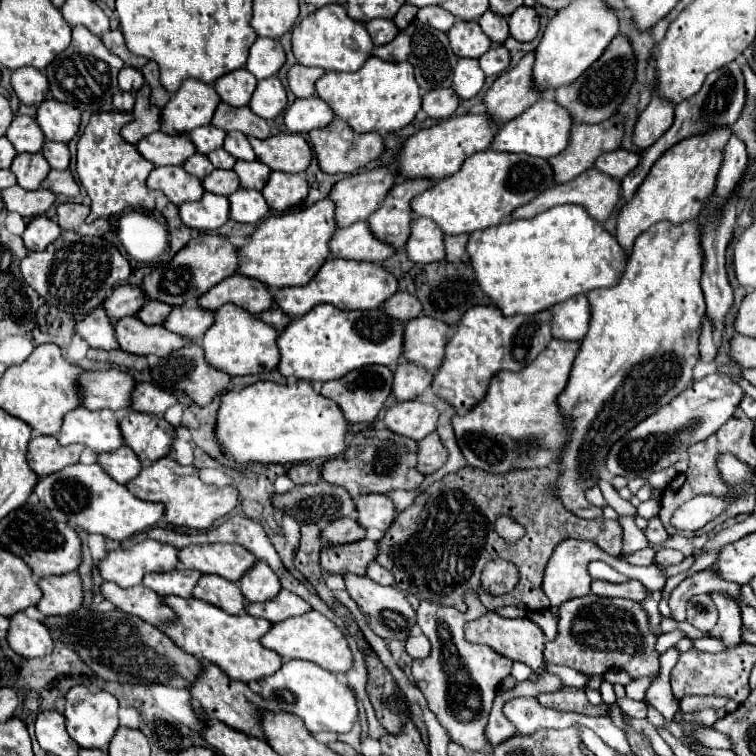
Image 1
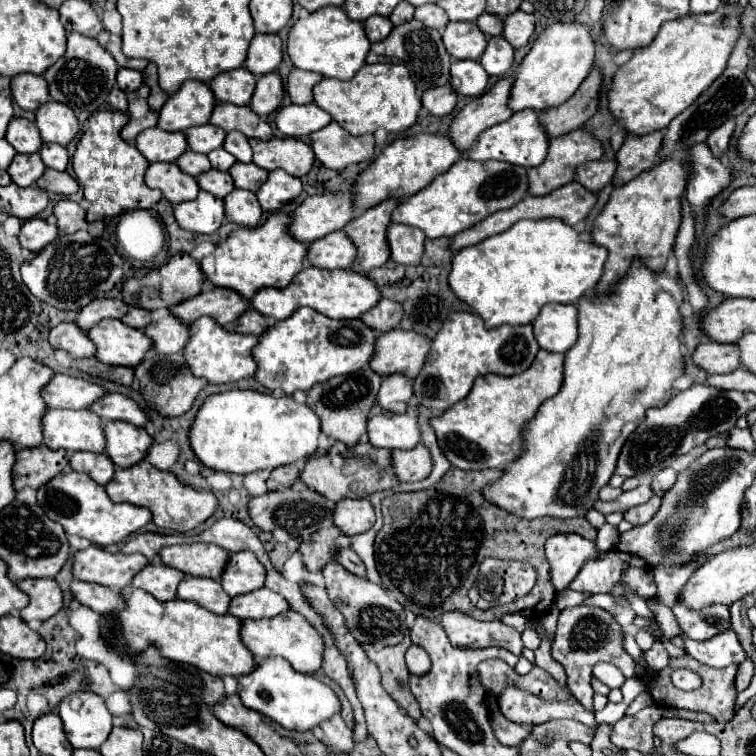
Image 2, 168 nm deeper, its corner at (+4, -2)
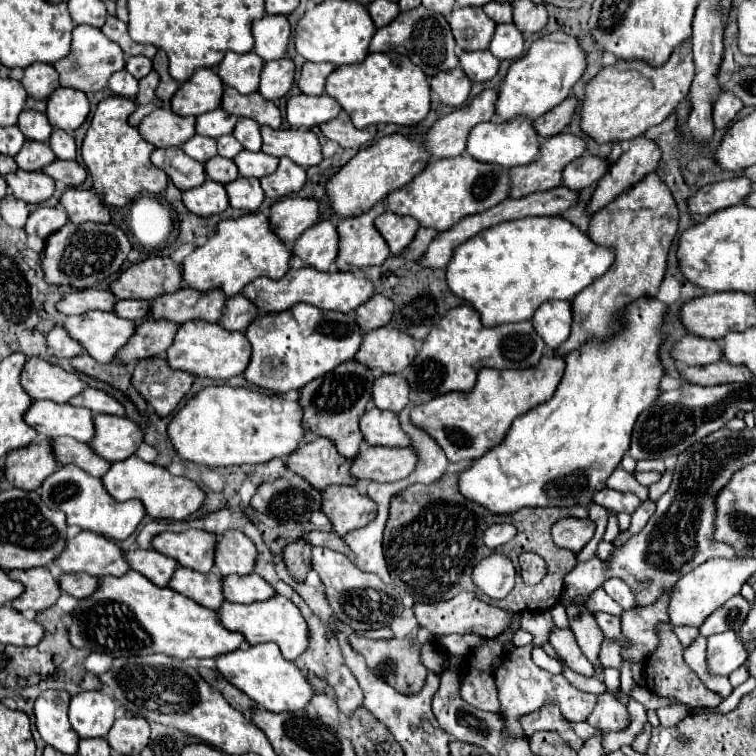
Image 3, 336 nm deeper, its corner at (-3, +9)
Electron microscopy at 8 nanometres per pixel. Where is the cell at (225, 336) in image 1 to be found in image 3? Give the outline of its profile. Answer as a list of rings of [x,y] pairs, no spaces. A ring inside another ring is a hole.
[[[190,321],[180,325],[174,343],[166,353],[166,359],[170,361],[170,367],[184,369],[198,377],[230,379],[246,371],[246,365],[250,363],[250,343],[246,341],[244,333],[230,333],[228,329],[222,329],[222,325],[218,323]]]

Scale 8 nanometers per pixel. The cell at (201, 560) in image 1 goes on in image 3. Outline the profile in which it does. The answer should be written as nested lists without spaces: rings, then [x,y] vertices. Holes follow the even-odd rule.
[[[188,529],[182,533],[166,531],[154,537],[152,547],[168,557],[174,557],[182,567],[208,573],[214,565],[216,535],[198,529]]]

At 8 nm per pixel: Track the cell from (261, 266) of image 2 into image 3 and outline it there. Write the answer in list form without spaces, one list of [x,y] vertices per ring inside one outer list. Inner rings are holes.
[[[250,213],[218,223],[216,235],[182,261],[184,283],[198,291],[222,289],[226,297],[238,295],[256,277],[282,279],[290,271],[290,249],[274,233],[264,213]]]

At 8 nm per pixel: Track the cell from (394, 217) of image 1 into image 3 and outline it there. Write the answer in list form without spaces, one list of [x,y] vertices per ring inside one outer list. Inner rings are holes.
[[[378,203],[368,213],[338,221],[340,251],[336,263],[340,271],[382,265],[390,257],[390,249],[374,225],[374,219],[384,211],[384,203]]]

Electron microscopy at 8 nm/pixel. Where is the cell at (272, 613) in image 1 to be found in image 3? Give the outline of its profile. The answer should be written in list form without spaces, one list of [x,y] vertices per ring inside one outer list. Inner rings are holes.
[[[250,573],[246,577],[232,575],[224,577],[224,597],[230,603],[256,603],[256,601],[266,601],[274,597],[274,589],[270,589],[268,581],[262,581],[256,573]]]

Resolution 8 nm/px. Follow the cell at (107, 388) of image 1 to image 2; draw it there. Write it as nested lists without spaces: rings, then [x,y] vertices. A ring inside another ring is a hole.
[[[55,374],[41,390],[41,398],[47,408],[81,410],[99,400],[99,396],[103,396],[101,386],[83,378],[71,378],[67,374]]]

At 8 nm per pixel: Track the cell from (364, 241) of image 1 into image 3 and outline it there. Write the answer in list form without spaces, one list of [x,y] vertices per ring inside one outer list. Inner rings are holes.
[[[328,219],[318,221],[294,245],[294,255],[302,257],[308,265],[314,265],[318,271],[330,271],[338,253],[338,231],[336,225]]]

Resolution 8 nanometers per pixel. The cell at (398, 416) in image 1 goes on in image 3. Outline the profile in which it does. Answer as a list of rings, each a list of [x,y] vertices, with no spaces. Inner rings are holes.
[[[378,407],[366,411],[360,419],[360,429],[364,439],[370,445],[390,445],[390,447],[408,447],[410,437],[402,433],[396,413],[382,411]]]

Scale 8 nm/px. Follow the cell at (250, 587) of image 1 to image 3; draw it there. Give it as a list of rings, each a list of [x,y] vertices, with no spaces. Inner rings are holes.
[[[228,531],[218,537],[214,563],[224,577],[250,575],[256,565],[256,545],[242,531]]]

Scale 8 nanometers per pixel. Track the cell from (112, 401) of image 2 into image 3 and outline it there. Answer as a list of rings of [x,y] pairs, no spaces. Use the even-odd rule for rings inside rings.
[[[88,387],[84,389],[80,395],[76,395],[72,401],[72,405],[76,407],[88,407],[94,413],[110,413],[110,415],[126,415],[126,409],[120,401],[116,401],[110,393],[102,391],[102,389],[94,389]]]

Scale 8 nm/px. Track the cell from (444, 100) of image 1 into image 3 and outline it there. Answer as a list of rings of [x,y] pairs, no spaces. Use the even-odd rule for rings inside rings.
[[[460,67],[452,71],[442,71],[432,77],[432,91],[440,95],[440,101],[450,107],[460,107],[470,93],[470,79]]]

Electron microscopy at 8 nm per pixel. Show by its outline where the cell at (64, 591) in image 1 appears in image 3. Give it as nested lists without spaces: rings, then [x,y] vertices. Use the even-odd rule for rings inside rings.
[[[34,567],[26,571],[16,569],[16,571],[8,571],[8,575],[26,587],[20,599],[14,599],[12,603],[12,607],[18,611],[26,611],[26,609],[44,611],[52,607],[62,593],[58,581],[50,575],[48,567]]]

